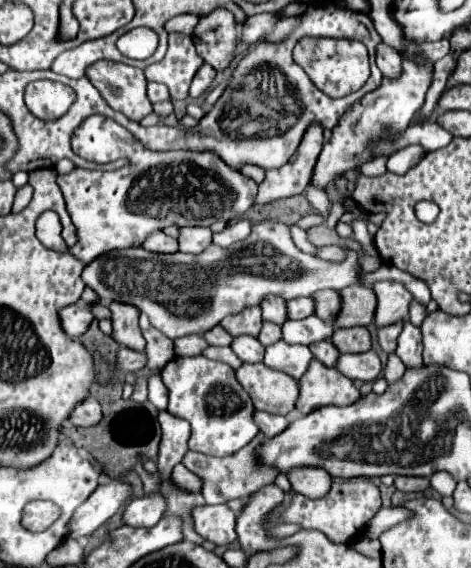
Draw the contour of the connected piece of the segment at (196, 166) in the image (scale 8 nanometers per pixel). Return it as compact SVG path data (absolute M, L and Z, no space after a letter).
M136 141L128 147L128 159L130 163L126 167L104 171L104 185L96 183L90 169L74 169L72 173L59 174L57 183L64 193L70 219L78 229L78 243L76 247L65 249L67 246L61 237L59 216L52 210L44 212L36 222L38 239L50 249L74 253L74 257L78 257L82 263L90 263L94 257L98 257L100 253L108 253L110 249L140 247L150 233L160 231L168 225L210 227L218 219L240 219L254 205L258 193L258 185L250 177L242 175L238 169L222 165L222 161L218 161L218 157L214 157L212 153L150 153Z

